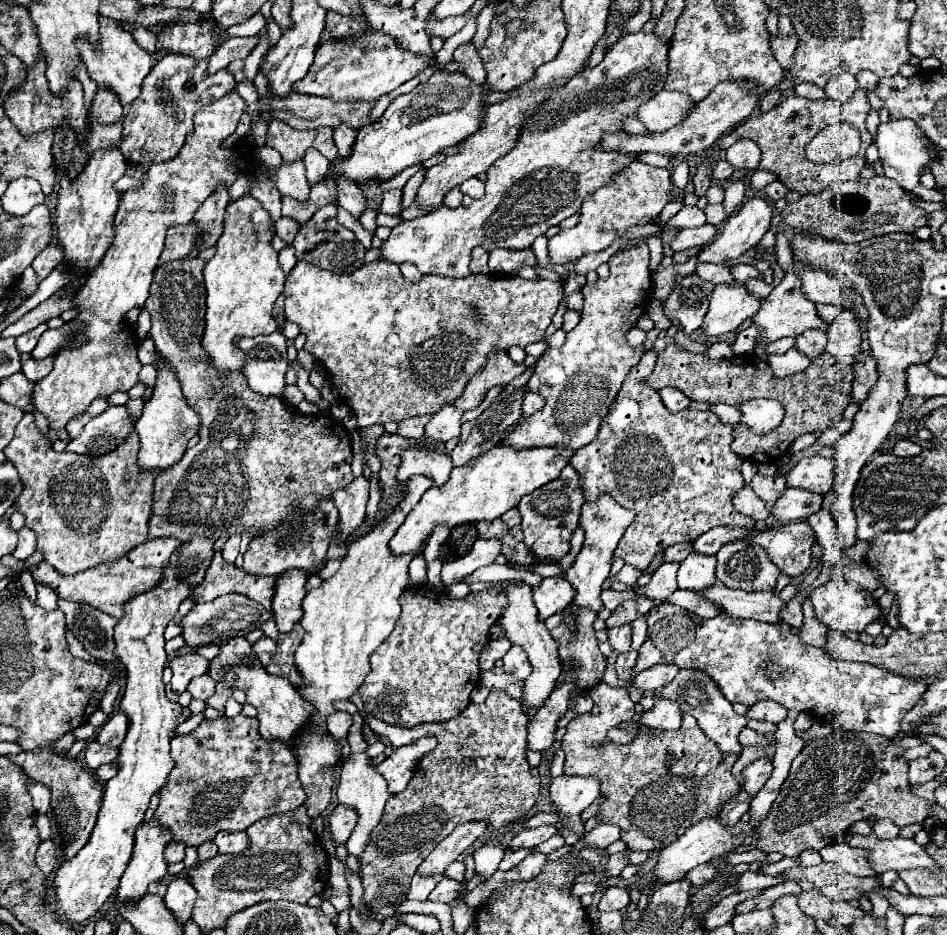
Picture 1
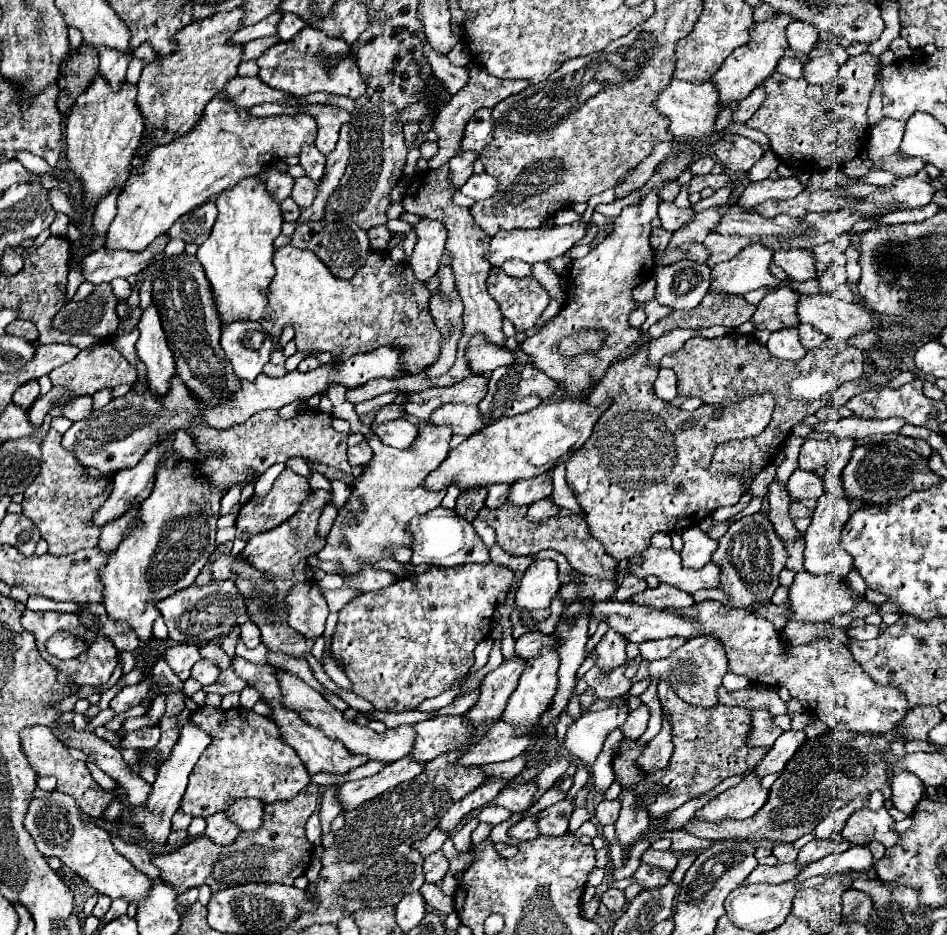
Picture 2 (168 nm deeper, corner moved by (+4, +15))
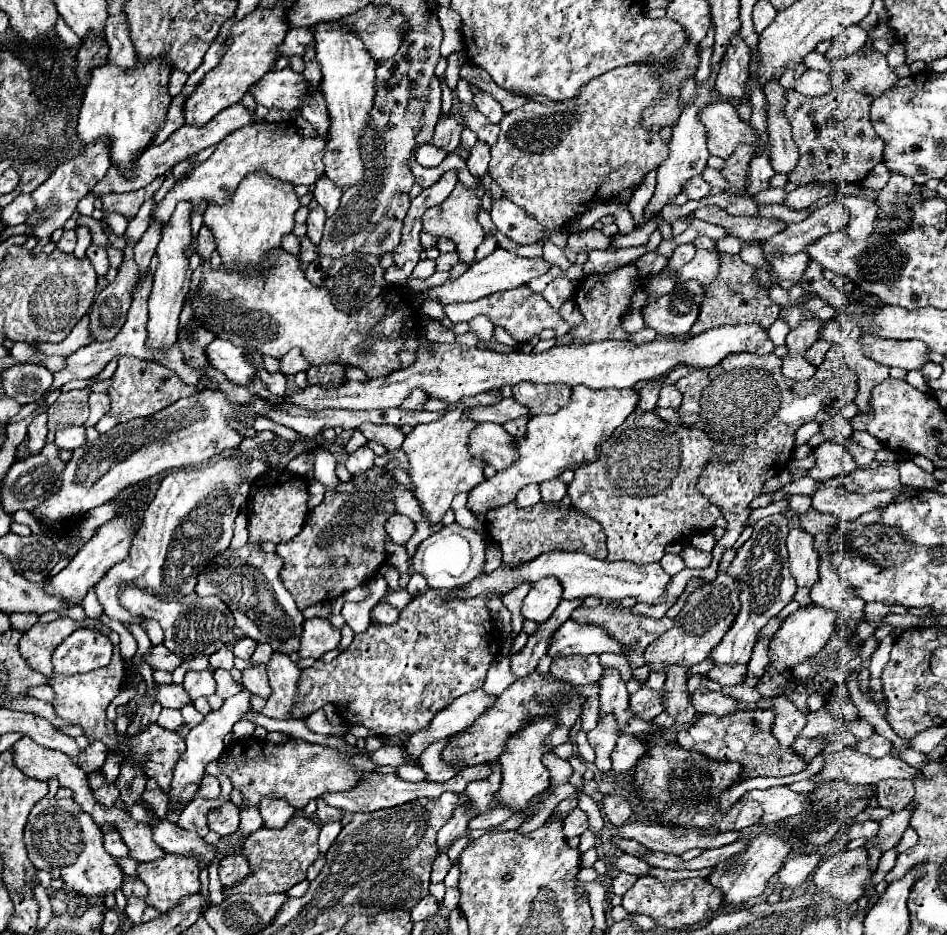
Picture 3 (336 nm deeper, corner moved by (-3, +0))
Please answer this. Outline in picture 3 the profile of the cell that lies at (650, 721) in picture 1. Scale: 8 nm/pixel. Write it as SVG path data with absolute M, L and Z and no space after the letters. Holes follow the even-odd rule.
M621 735L611 753L611 771L615 771L617 775L631 771L637 765L643 751L645 743L641 743L639 739L631 739L629 735Z

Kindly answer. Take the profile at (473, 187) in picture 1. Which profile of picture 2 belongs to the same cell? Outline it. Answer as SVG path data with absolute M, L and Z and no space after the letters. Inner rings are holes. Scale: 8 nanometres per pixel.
M482 172L482 174L472 174L470 180L466 180L466 184L460 188L460 192L474 200L484 200L496 192L496 186L498 182L490 174Z

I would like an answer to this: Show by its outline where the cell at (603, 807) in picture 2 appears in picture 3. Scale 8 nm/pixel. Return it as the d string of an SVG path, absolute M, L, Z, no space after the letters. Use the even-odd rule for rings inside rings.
M605 795L601 799L601 807L605 811L605 817L611 825L623 825L627 823L627 819L633 815L633 809L629 805L629 801L621 795Z

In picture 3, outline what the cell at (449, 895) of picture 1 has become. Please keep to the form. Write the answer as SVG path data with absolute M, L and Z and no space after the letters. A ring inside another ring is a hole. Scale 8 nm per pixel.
M439 853L433 861L433 873L431 873L431 881L433 883L441 883L445 879L445 875L451 869L451 859L447 857L447 853Z

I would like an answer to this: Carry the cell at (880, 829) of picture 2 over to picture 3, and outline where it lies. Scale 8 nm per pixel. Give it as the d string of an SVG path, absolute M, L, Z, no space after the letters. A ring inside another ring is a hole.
M865 821L865 823L853 823L847 827L845 835L847 839L857 839L857 837L865 837L865 839L871 839L875 837L879 831L879 823L877 821Z

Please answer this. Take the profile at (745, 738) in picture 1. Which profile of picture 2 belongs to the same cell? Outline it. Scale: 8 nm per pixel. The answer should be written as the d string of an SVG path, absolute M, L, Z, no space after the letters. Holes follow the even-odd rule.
M754 710L746 744L752 748L772 748L772 744L782 732L782 728L772 724L772 714L768 710Z

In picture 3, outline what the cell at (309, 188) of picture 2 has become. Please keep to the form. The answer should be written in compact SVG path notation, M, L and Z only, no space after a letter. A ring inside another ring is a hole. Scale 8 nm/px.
M321 207L313 209L309 213L309 219L307 219L307 237L319 245L321 241L321 233L323 233L323 225L325 225L325 211Z

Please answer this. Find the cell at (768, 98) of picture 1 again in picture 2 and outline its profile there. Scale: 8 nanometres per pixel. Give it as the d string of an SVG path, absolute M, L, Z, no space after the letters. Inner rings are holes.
M764 86L754 88L754 92L750 92L750 96L742 100L742 104L738 104L738 110L734 112L734 122L744 124L744 122L746 122L746 120L748 120L748 118L758 110L758 108L760 108L764 96L766 96Z

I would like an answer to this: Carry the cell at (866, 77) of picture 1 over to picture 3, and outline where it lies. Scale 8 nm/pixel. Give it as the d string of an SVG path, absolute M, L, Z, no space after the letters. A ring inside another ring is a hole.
M811 51L809 55L805 55L803 63L807 65L807 69L815 69L815 71L823 71L823 73L829 73L831 71L831 61L827 61L821 53L817 51Z

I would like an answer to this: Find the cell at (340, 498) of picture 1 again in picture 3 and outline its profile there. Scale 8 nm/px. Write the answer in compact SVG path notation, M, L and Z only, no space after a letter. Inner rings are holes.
M363 445L359 447L355 453L349 453L345 457L345 467L349 473L359 473L359 471L367 471L373 467L373 459L375 459L375 453Z

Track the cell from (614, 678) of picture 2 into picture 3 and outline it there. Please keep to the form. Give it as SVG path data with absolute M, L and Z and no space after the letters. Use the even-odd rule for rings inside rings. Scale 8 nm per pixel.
M605 715L603 721L599 721L597 727L587 733L587 739L589 739L591 747L595 749L595 767L597 767L597 771L605 773L605 771L611 769L609 755L615 747L617 737L619 737L619 731L617 731L613 715Z

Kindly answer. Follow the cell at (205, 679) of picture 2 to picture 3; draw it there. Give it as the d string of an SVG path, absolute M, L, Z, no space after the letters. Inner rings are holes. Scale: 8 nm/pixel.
M217 669L213 675L215 675L215 681L217 681L217 695L221 699L229 699L229 697L233 697L235 693L241 691L239 683L229 675L229 671Z

